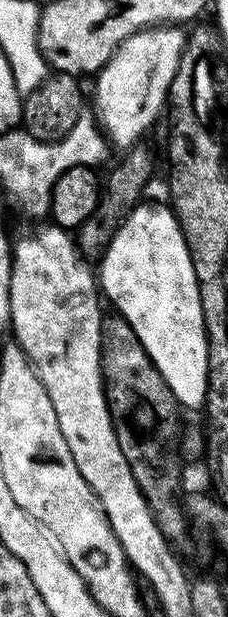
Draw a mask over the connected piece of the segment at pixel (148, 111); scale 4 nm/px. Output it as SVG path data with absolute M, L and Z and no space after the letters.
M154 26L149 30L129 36L114 52L114 57L97 73L98 80L98 114L106 126L108 140L121 150L129 150L143 139L142 131L150 128L158 120L158 115L164 112L168 104L170 87L178 73L182 61L182 52L186 48L187 33L178 26Z

